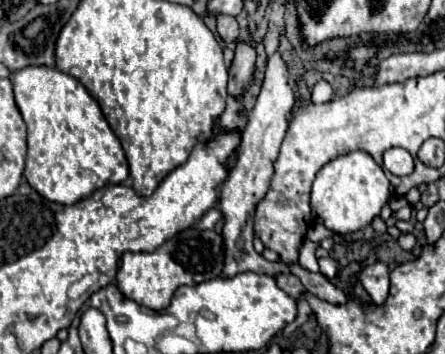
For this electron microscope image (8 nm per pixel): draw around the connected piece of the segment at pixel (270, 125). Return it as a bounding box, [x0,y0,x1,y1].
[218,51,348,305]

